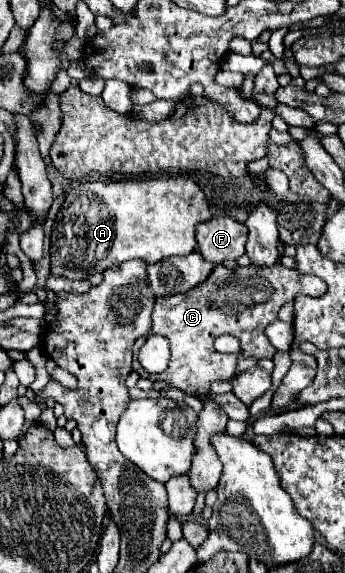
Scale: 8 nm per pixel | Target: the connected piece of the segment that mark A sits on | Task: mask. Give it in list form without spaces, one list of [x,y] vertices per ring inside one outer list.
[[[149,178],[149,180],[117,180],[117,182],[81,182],[67,192],[51,234],[51,272],[69,280],[85,280],[95,272],[103,272],[113,264],[141,258],[155,264],[169,256],[189,254],[195,250],[195,226],[213,214],[203,190],[191,178]]]

